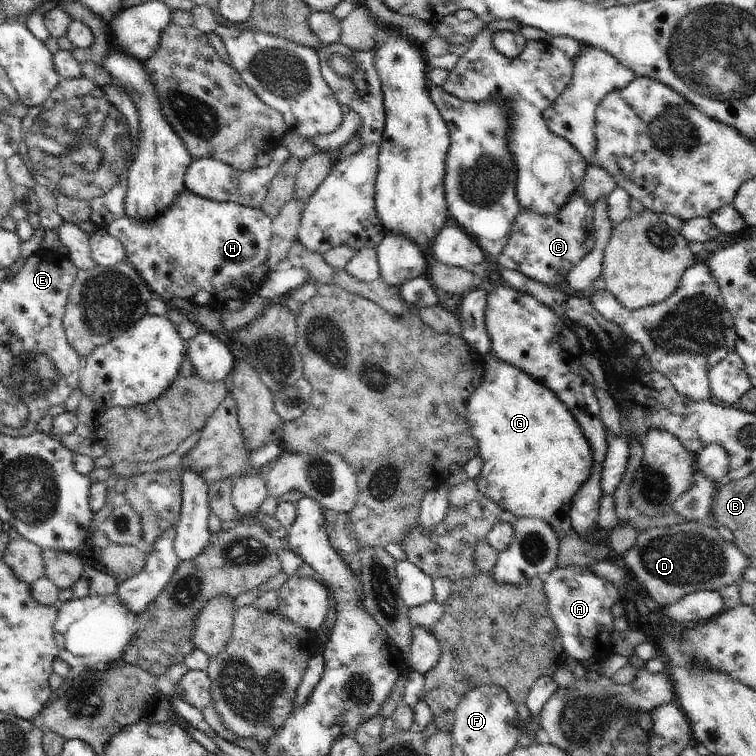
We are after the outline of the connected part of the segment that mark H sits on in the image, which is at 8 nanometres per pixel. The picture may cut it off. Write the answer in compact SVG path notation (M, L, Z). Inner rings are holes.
M185 188L185 190L181 192L181 195L177 197L177 200L173 205L169 207L164 214L158 215L158 218L155 218L154 221L151 221L150 223L138 223L134 222L134 219L124 216L111 222L106 230L110 236L113 236L124 245L129 262L139 270L141 277L148 283L148 286L153 292L158 292L161 296L161 300L169 304L172 298L187 298L190 301L195 301L196 304L200 303L202 305L219 307L223 305L227 299L247 300L250 296L256 294L261 287L262 282L265 280L265 277L270 273L270 270L268 266L265 266L265 263L267 262L266 257L269 256L269 248L273 233L272 221L273 219L271 219L261 208L259 209L256 207L253 209L252 207L239 205L232 201L218 202L192 194Z

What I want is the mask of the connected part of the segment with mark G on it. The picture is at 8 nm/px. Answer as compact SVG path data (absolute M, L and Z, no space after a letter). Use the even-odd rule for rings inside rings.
M492 352L482 358L485 362L482 382L467 404L467 419L479 446L478 455L484 461L477 477L479 495L491 498L517 518L543 520L551 526L559 540L563 539L573 530L571 504L575 494L588 482L593 470L590 443L568 407L551 390L515 366L498 360Z

